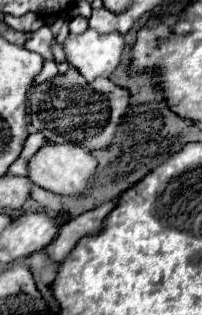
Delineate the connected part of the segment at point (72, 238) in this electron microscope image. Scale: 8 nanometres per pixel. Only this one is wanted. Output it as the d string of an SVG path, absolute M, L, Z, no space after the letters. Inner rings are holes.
M110 200L106 204L100 204L98 208L84 212L82 216L72 218L70 222L66 222L62 226L62 230L58 232L58 236L54 238L54 242L48 246L48 254L52 260L62 262L70 250L76 248L76 244L86 238L86 236L96 236L102 230L102 222L108 216L108 212L112 212L116 206L116 200Z

